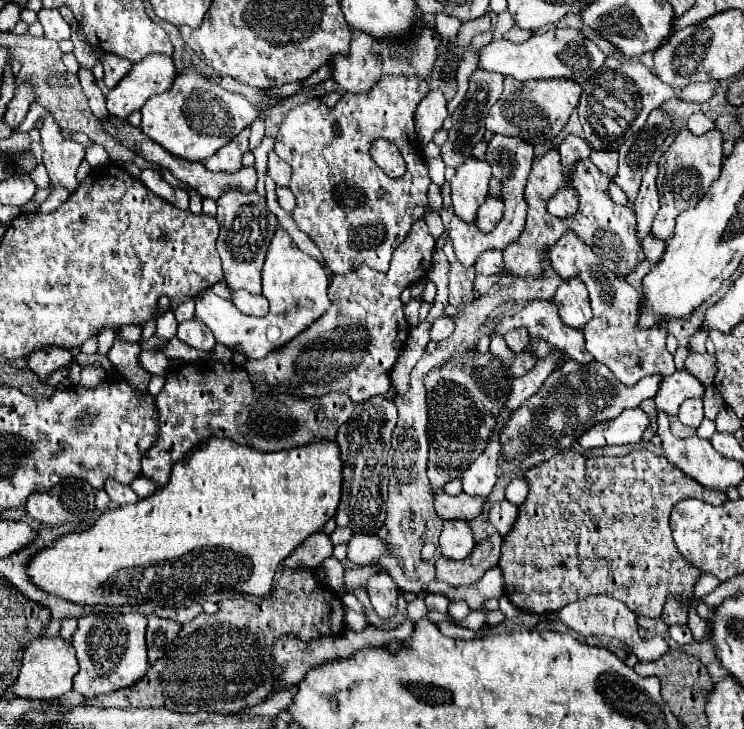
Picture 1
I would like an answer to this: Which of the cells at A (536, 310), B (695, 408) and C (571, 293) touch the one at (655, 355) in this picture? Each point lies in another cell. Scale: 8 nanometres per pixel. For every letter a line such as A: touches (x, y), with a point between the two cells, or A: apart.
A: touches (585, 345)
B: apart
C: touches (588, 296)

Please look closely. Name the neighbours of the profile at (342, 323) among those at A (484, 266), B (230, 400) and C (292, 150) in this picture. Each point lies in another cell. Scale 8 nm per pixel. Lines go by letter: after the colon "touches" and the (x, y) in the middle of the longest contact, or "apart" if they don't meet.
A: apart
B: touches (295, 394)
C: touches (390, 259)

